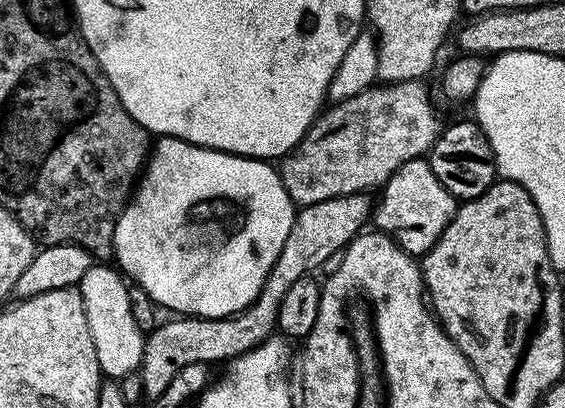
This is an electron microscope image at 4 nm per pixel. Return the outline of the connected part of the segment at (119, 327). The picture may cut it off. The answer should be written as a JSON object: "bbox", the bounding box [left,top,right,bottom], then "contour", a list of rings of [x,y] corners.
{"bbox":[78,265,146,381],"contour":[[[93,265],[86,277],[82,277],[78,290],[86,305],[86,321],[90,325],[90,337],[94,337],[100,374],[119,381],[126,373],[139,371],[146,335],[134,323],[125,276],[115,266],[108,266],[112,265]]]}

